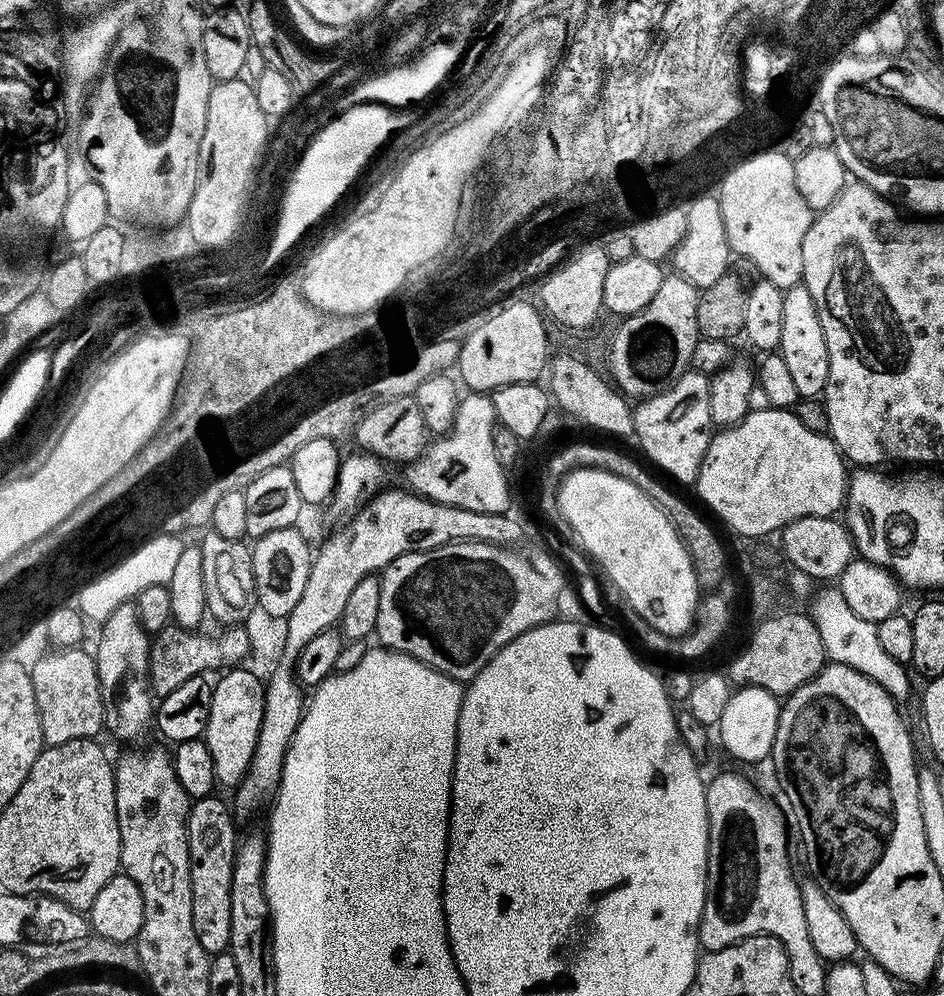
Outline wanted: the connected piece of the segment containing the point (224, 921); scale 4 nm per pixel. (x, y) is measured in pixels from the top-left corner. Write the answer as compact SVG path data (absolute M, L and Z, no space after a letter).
M213 794L201 800L191 801L188 810L188 853L190 854L190 914L194 914L194 934L198 937L198 942L202 945L202 950L209 954L228 951L230 942L230 882L234 882L234 858L236 857L236 845L238 843L238 832L236 836L236 824L232 821L234 812L219 800L219 795Z

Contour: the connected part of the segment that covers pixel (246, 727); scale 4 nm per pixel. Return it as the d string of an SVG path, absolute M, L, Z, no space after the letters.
M233 667L223 673L225 676L220 681L212 684L210 718L202 739L208 743L214 758L216 783L221 789L234 790L242 782L252 761L254 746L258 746L258 734L262 730L266 684L246 667Z

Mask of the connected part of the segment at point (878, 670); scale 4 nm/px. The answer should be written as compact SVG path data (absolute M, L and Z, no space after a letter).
M839 587L825 588L828 589L817 594L817 600L813 602L812 609L810 609L812 621L818 626L818 634L822 638L825 657L829 661L845 664L866 674L866 678L878 682L878 686L882 686L882 690L889 692L893 700L903 702L912 688L911 682L908 681L909 669L886 654L885 648L878 640L876 622L867 621L854 614L854 610L850 610Z

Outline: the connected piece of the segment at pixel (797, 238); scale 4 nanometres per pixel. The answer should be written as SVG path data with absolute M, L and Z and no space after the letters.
M764 151L759 159L739 168L723 183L720 209L726 222L728 247L737 257L745 256L760 271L763 279L785 290L801 283L802 238L814 219L813 209L806 206L798 186L794 186L794 163L780 152Z

